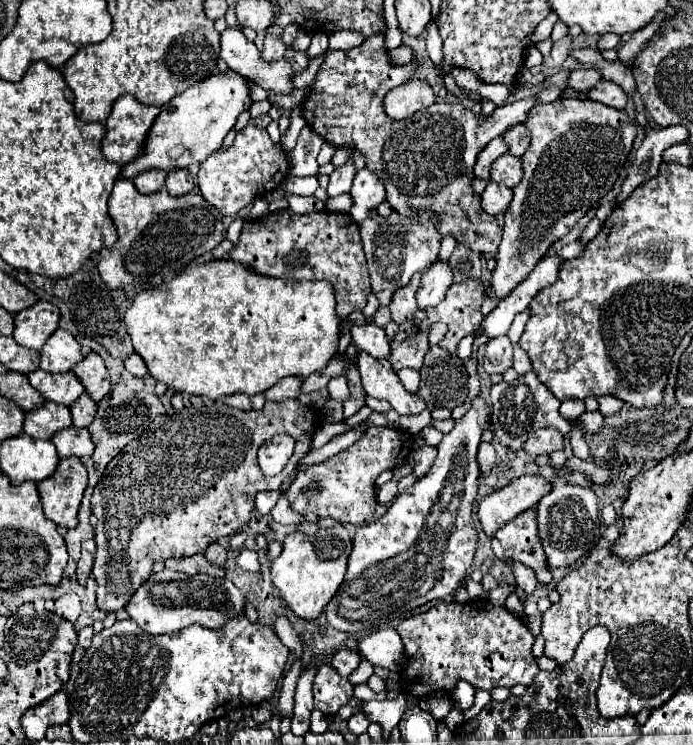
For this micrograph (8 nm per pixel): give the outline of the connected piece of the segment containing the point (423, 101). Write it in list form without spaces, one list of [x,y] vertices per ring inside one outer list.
[[[407,81],[385,95],[385,113],[395,119],[407,119],[419,109],[425,109],[435,103],[433,89],[423,81]]]

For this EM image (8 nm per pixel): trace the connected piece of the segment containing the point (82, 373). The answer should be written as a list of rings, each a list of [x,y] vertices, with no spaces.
[[[89,353],[83,361],[79,361],[73,367],[73,373],[79,377],[79,381],[83,383],[87,395],[93,401],[101,401],[111,391],[109,373],[105,369],[103,359],[97,353]]]

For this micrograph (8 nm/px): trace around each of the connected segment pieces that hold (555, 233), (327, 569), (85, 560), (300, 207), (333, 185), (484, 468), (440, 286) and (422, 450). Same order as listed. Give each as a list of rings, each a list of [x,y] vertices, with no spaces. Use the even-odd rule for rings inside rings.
[[[559,97],[551,103],[537,105],[533,113],[529,113],[529,121],[525,123],[529,133],[533,135],[529,149],[521,157],[523,161],[523,179],[517,187],[513,187],[513,201],[509,209],[505,211],[503,221],[503,241],[497,251],[497,267],[491,273],[491,287],[485,291],[487,297],[493,297],[497,301],[503,301],[539,263],[539,259],[545,257],[547,249],[559,241],[563,235],[569,233],[569,229],[595,205],[601,201],[601,197],[611,191],[613,181],[619,173],[619,169],[625,165],[627,155],[633,147],[635,139],[635,123],[627,117],[625,111],[609,109],[607,105],[601,105],[591,99],[575,99],[575,97]]]
[[[343,525],[331,529],[319,529],[315,535],[291,533],[283,541],[283,551],[271,563],[273,585],[279,587],[281,599],[293,609],[301,619],[315,619],[323,613],[325,605],[337,593],[347,571],[347,557],[351,553],[353,541]]]
[[[83,551],[79,557],[79,563],[77,563],[77,581],[81,585],[85,585],[85,579],[91,575],[91,565],[93,565],[93,553]]]
[[[289,195],[287,203],[289,203],[289,209],[295,213],[313,213],[313,211],[321,211],[325,207],[325,203],[321,203],[315,195],[311,195],[311,197]]]
[[[347,159],[345,165],[337,167],[337,169],[329,175],[327,195],[329,195],[329,197],[337,197],[337,195],[341,195],[341,193],[349,193],[355,173],[357,173],[357,169],[355,169],[353,159]]]
[[[481,443],[479,453],[477,453],[479,465],[481,465],[481,475],[487,475],[491,471],[491,467],[495,465],[495,449],[491,443]]]
[[[445,261],[433,263],[429,267],[429,271],[423,275],[421,285],[415,293],[417,307],[427,309],[427,307],[441,303],[445,299],[447,289],[451,287],[451,283],[453,283],[453,273],[449,273],[449,265]]]
[[[429,445],[415,447],[415,451],[413,451],[413,461],[415,461],[413,475],[417,479],[421,479],[429,471],[429,465],[433,465],[435,457],[437,457],[437,447],[429,447]]]

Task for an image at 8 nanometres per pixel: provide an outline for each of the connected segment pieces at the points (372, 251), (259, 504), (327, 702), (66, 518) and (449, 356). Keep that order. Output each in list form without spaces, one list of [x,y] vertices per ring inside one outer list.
[[[391,213],[389,217],[365,219],[359,225],[363,249],[367,255],[371,291],[379,299],[381,305],[389,305],[393,301],[393,293],[409,283],[415,271],[425,269],[437,259],[441,237],[433,233],[433,225],[429,225],[431,217],[421,217],[425,225],[417,225],[417,221],[405,221],[399,213]]]
[[[261,491],[261,493],[255,497],[255,509],[257,509],[259,513],[267,515],[267,513],[273,509],[273,505],[277,503],[277,497],[279,497],[277,491]]]
[[[329,663],[317,669],[313,681],[313,695],[315,695],[315,707],[323,711],[325,717],[337,715],[341,705],[347,705],[349,693],[353,695],[353,685],[347,679],[343,679]]]
[[[79,457],[61,459],[55,473],[49,479],[37,483],[45,517],[61,529],[75,527],[85,487],[87,469]]]
[[[431,347],[421,367],[421,385],[417,395],[433,407],[455,409],[467,399],[467,371],[455,353]]]

